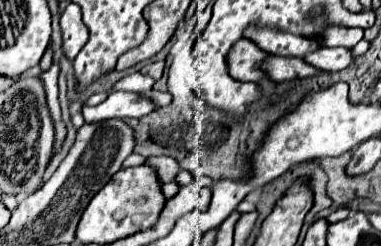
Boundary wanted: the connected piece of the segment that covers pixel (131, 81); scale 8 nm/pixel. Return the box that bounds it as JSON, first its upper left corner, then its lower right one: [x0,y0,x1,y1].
[112,73,154,95]

